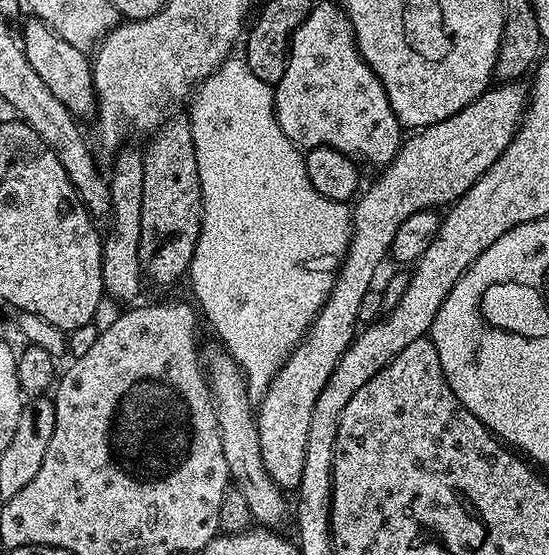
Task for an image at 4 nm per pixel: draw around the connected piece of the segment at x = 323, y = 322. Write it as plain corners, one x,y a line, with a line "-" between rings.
504,81
489,86
484,94
454,117
409,134
412,136
401,142
399,154
379,174
381,176
372,188
355,200
356,207
354,203
351,208
352,239
324,308
316,315
304,342
284,363
258,405
256,428
262,445
262,461
266,473
281,489
299,488
302,465
306,465
306,433
310,433
314,401
318,401
318,393
322,393
342,353
358,334
358,309
362,297
373,290
376,270
383,259
389,258
398,225
414,213
444,209
463,197
476,184
478,177
482,177
482,173
502,157
506,145
510,145
524,119
529,102
530,91
523,82

